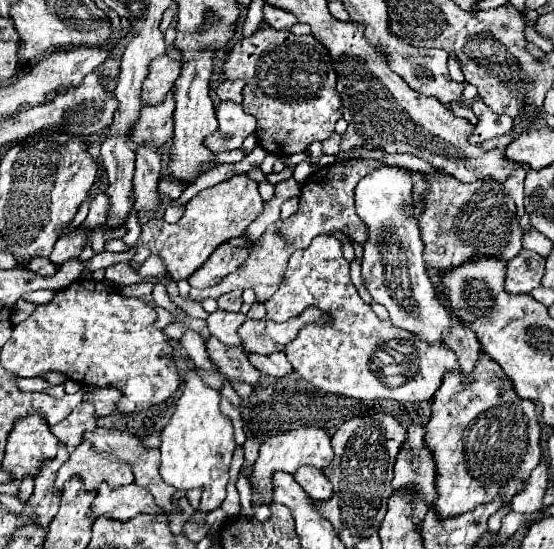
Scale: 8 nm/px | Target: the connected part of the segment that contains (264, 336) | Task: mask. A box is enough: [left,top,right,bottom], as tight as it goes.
[241,307,331,355]

